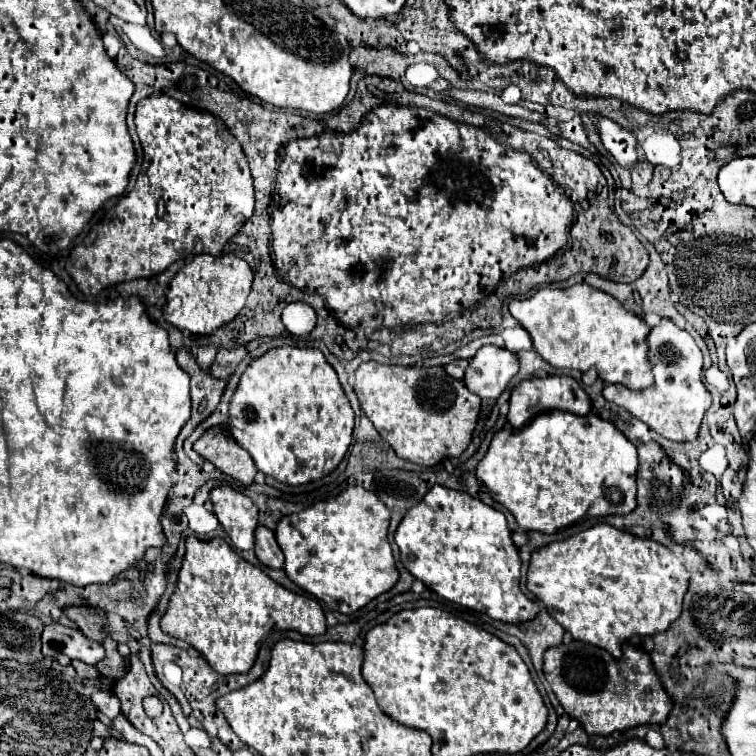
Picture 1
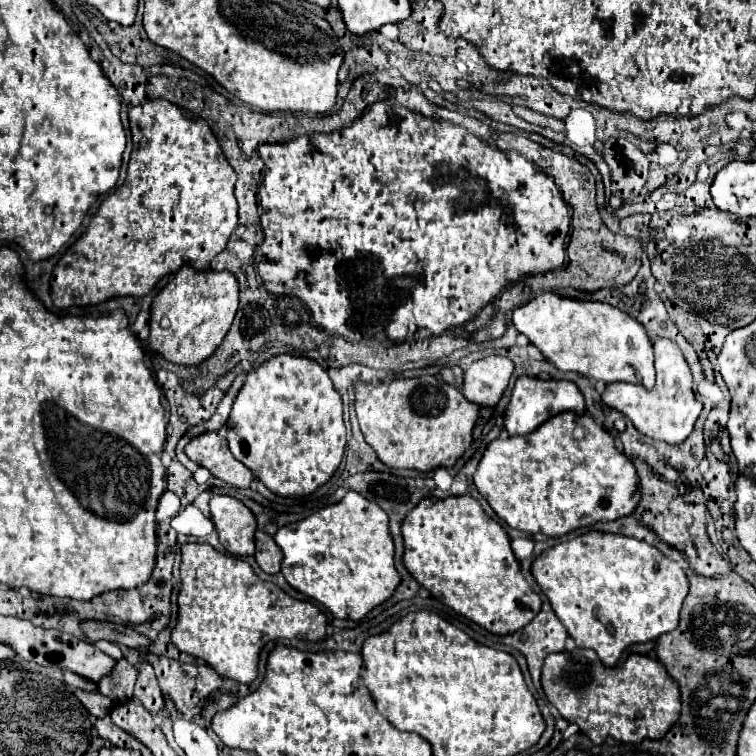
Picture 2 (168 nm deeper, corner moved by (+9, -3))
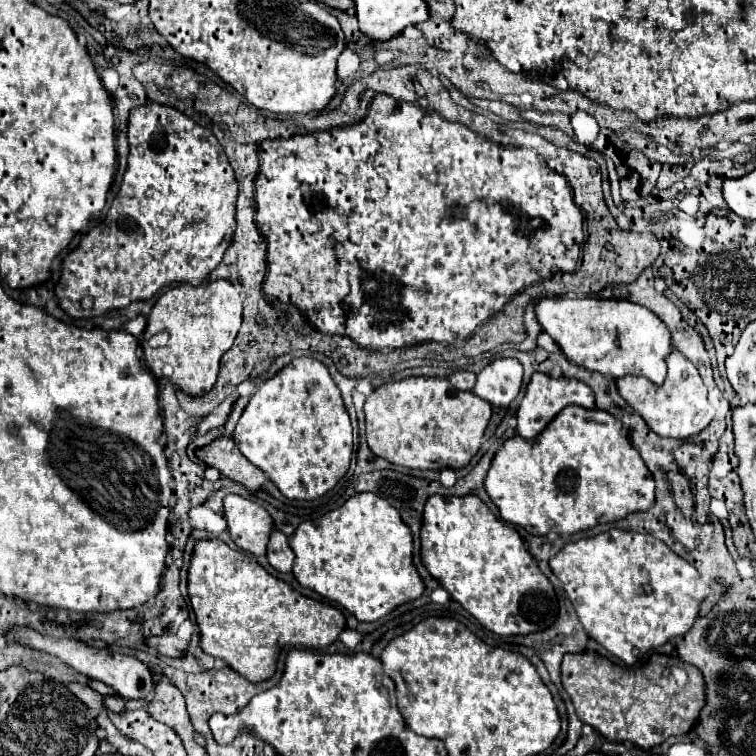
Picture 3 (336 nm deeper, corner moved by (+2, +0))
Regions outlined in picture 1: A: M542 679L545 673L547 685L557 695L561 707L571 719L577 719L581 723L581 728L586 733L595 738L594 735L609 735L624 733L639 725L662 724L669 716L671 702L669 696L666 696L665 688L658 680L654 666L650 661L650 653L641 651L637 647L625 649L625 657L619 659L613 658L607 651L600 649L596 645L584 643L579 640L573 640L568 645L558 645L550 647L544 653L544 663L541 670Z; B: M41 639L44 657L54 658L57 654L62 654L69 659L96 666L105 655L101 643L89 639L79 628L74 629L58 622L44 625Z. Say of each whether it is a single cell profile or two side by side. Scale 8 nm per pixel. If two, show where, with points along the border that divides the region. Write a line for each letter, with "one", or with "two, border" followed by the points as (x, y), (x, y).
A: one
B: one

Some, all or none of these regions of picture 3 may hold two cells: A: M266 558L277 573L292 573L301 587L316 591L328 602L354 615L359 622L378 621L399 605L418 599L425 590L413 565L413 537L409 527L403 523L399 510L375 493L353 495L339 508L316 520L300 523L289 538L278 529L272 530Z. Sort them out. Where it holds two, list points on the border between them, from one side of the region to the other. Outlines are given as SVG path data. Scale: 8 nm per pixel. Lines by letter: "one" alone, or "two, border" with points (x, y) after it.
A: two, border (288, 538), (287, 541), (294, 553), (291, 572)

